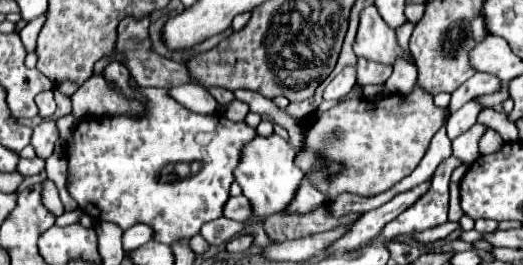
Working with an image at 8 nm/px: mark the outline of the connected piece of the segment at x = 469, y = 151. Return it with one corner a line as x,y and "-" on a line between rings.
476,123
471,126
467,132
463,132
461,136
457,136
453,140
453,156
457,156
459,160
463,160
467,166
473,164
478,157
478,143
487,127
483,124

